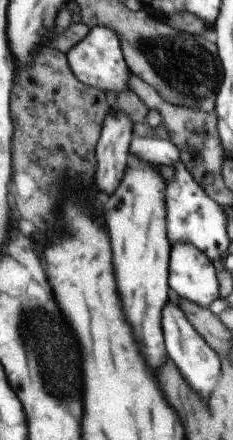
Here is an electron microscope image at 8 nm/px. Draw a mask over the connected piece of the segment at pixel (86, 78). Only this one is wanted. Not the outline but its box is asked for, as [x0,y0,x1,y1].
[66,26,129,94]

